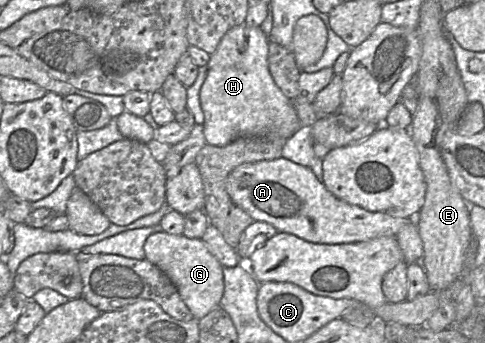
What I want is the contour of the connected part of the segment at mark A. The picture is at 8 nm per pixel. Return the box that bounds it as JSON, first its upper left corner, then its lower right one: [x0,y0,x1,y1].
[226,157,415,243]

